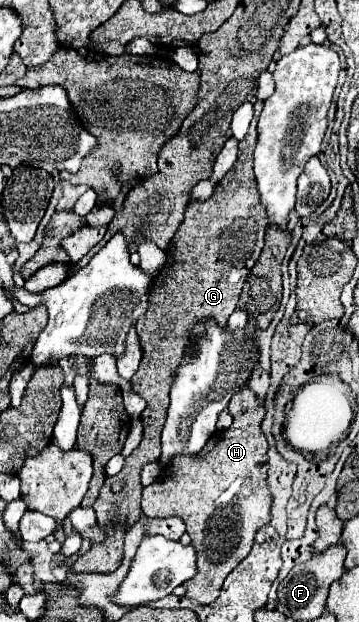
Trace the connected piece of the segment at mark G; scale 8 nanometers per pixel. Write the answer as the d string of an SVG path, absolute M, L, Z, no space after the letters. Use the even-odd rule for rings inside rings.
M255 101L255 115L245 139L239 141L239 157L229 173L217 183L215 195L203 203L187 205L185 221L177 229L167 247L167 265L151 281L149 305L145 315L137 321L137 333L143 347L143 359L139 371L131 379L133 391L147 401L147 407L141 415L143 421L143 441L139 447L125 459L125 465L119 475L105 479L93 509L97 513L97 523L107 527L113 515L127 515L129 523L135 523L141 511L141 491L139 481L141 469L149 461L157 461L161 455L161 429L167 417L169 407L169 387L173 383L175 371L181 365L187 343L191 343L191 329L195 323L213 317L219 325L225 327L227 317L235 311L243 283L261 255L263 237L267 229L267 211L263 211L257 181L253 175L253 149L257 143L257 119L261 115L263 101ZM123 479L125 487L121 493L113 493L111 485Z

